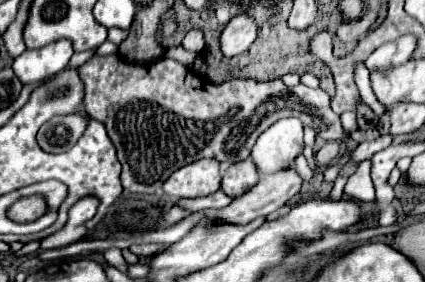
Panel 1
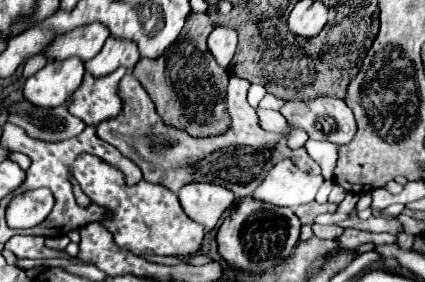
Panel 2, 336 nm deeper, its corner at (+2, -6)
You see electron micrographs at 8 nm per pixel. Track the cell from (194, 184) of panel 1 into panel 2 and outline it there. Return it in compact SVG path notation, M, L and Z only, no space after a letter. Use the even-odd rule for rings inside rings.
M194 182L186 184L178 192L178 200L184 208L184 212L202 224L204 228L212 230L222 216L226 208L232 206L234 194L218 184L206 184L206 182Z

